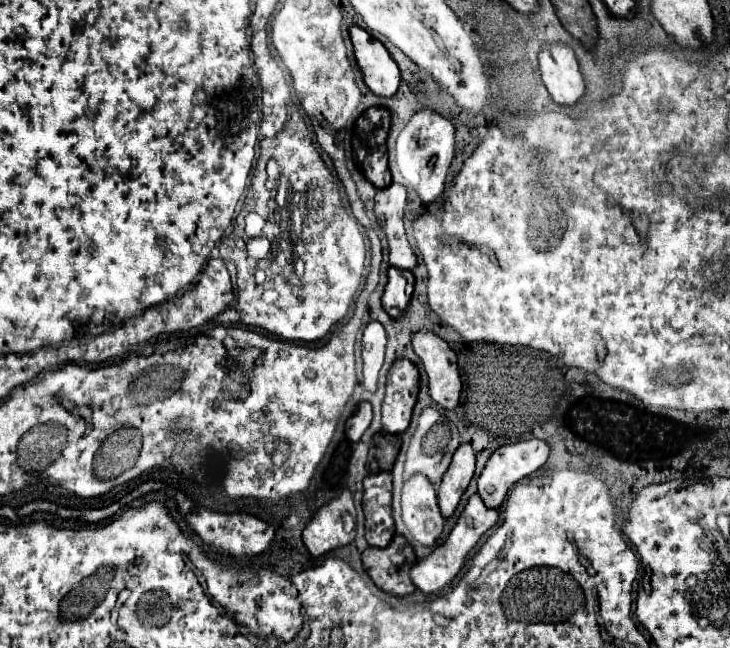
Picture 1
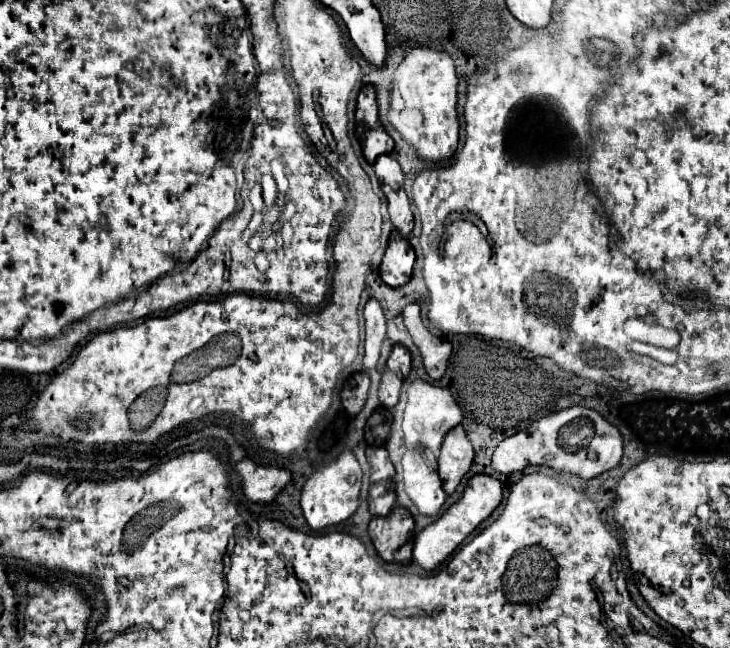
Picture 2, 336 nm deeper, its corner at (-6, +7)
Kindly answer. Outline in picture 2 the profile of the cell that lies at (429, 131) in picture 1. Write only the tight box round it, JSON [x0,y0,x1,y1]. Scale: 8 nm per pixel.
[396,47,458,161]

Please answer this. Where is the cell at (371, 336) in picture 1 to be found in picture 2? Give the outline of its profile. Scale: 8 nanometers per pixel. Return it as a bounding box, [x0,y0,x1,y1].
[364,299,386,369]

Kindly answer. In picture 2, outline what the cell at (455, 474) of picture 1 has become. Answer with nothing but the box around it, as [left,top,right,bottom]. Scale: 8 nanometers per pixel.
[438,425,474,495]

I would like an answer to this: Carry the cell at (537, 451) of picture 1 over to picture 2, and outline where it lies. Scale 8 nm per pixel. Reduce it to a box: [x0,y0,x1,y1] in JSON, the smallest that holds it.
[492,405,624,479]

